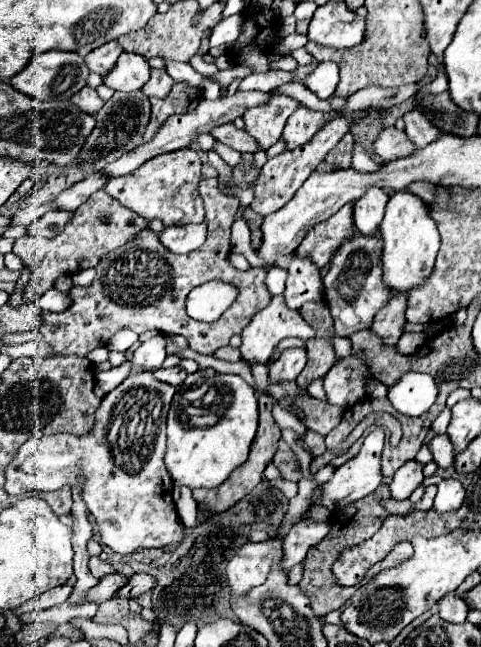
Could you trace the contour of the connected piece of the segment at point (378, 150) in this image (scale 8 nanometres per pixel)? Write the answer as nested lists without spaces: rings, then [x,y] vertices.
[[[384,127],[376,141],[374,141],[374,153],[384,161],[392,161],[392,159],[400,159],[406,157],[414,151],[416,147],[410,143],[410,139],[406,137],[404,131],[396,129],[396,127]]]

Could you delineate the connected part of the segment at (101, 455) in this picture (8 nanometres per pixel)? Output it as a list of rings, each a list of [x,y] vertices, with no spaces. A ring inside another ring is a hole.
[[[140,371],[126,377],[114,391],[104,395],[94,427],[86,435],[48,435],[48,437],[30,437],[6,467],[6,491],[10,495],[22,495],[28,491],[58,491],[64,485],[82,485],[82,501],[88,505],[90,513],[96,519],[100,539],[112,551],[126,555],[144,547],[168,547],[182,541],[186,535],[184,525],[176,515],[172,501],[174,483],[166,471],[166,413],[174,397],[176,387],[154,379],[152,371]]]

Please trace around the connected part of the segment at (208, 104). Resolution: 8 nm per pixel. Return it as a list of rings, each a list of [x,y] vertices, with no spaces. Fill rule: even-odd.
[[[238,91],[238,93],[234,93],[234,95],[226,95],[226,97],[220,97],[220,99],[216,99],[216,101],[202,99],[194,111],[188,111],[186,115],[172,115],[170,119],[166,119],[166,123],[158,129],[158,133],[154,135],[152,141],[142,143],[142,145],[136,147],[134,151],[130,151],[130,153],[122,155],[120,159],[116,159],[114,163],[108,163],[108,165],[104,167],[104,173],[106,173],[108,177],[128,175],[130,171],[138,169],[138,167],[140,167],[142,163],[146,163],[148,159],[152,159],[152,157],[156,157],[156,155],[160,155],[160,153],[178,151],[178,149],[188,147],[190,143],[196,141],[198,135],[208,133],[212,127],[218,127],[218,125],[222,125],[222,123],[234,121],[236,117],[244,115],[246,107],[258,107],[258,105],[262,105],[262,103],[268,103],[270,97],[272,97],[272,95],[270,95],[270,93],[264,93],[264,91],[244,91],[244,93]]]

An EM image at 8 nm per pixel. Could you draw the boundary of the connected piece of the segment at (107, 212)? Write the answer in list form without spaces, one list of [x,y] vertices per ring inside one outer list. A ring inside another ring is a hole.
[[[96,191],[90,195],[86,203],[82,203],[74,219],[66,225],[66,229],[52,239],[46,239],[46,247],[35,247],[35,238],[24,235],[16,239],[14,253],[20,257],[24,266],[30,269],[30,283],[24,287],[22,299],[26,303],[36,303],[60,275],[74,275],[86,267],[94,267],[106,253],[122,247],[130,241],[140,229],[148,227],[148,221],[128,207],[120,205],[106,191]]]

